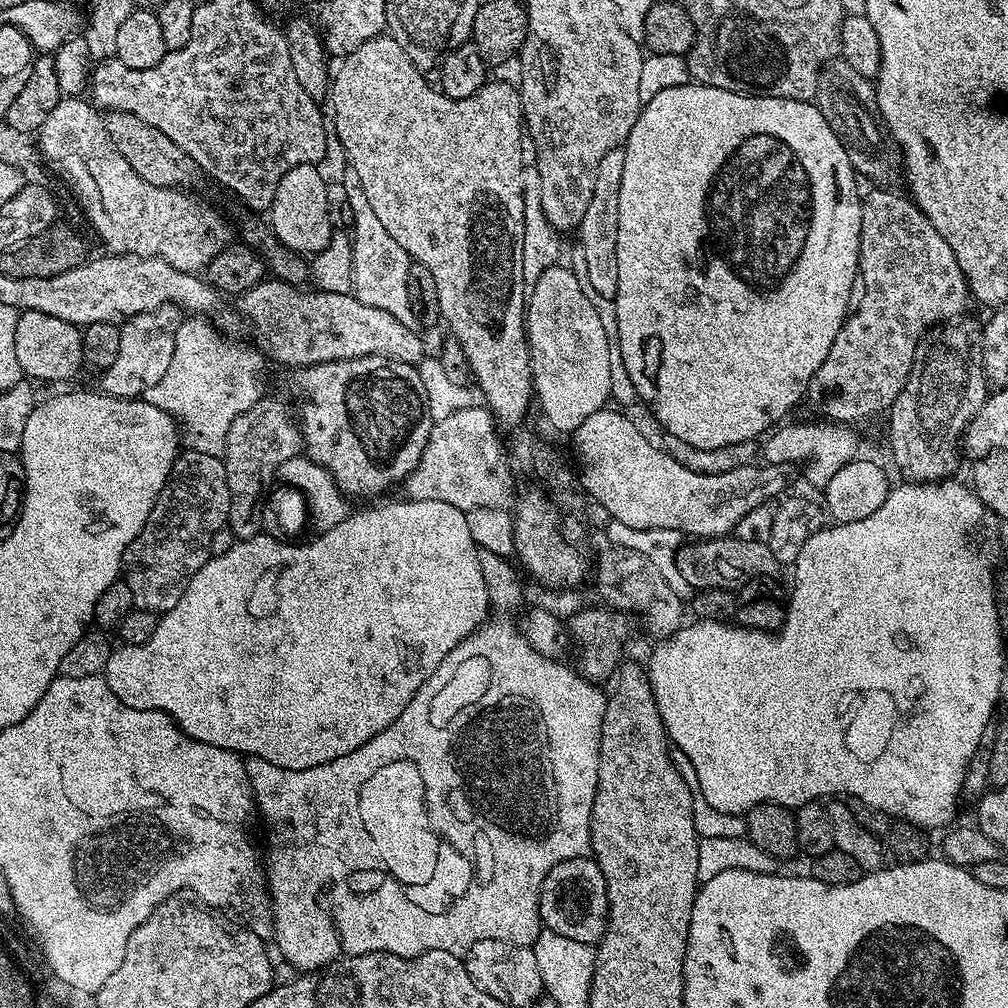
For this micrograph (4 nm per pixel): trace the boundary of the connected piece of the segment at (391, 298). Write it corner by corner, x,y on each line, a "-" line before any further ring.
349,177
344,184
344,196
348,199
348,208
352,211
352,292
366,306
374,306
378,310
386,310
386,314
392,314
402,326
416,328
414,310
410,310
410,298
406,294
406,274
410,257
390,233
382,226
382,221
376,217
366,199
362,194
362,182
356,177

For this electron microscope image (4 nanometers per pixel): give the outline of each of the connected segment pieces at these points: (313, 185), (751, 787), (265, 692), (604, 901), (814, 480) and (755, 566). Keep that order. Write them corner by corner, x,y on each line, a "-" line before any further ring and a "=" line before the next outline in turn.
299,164
289,168
280,179
270,209
270,227
275,236
290,250
315,254
330,242
334,231
332,212
328,209
328,184
321,169
314,164
=
945,478
939,482
900,482
897,488
895,485
889,491
888,497
882,502
882,506
878,506
878,510
874,510
874,514
870,514
870,518
862,518
862,522
833,523
831,526
819,528
808,539
806,546
802,546
802,550
798,554
794,565
796,577
792,580
792,592
790,588
790,595
786,600
784,625
779,630
763,632
757,628
742,628
735,622
696,618
691,621
693,624
691,622
685,623
675,634
661,639
657,643
660,645
652,652
652,661
646,664
648,681
652,687
654,702
658,706
658,714
662,718
664,729
668,731
669,741
675,747
677,744
680,747
680,750
678,750
679,755
690,758
690,766
694,766
694,774
696,775
694,788
698,793
699,799
701,801
704,799
714,811
721,812
724,816
743,817
750,809
759,804
780,804
784,808
795,810
804,804
811,804
824,798
820,796
843,798
848,795
854,795
857,798
862,798
867,806
884,811
891,818
895,818
897,821
905,824
915,825
921,830
933,830
932,828
940,827
940,829
943,829
945,826
951,825
955,821
952,819
956,816
956,803
962,800
964,775
968,769
968,763
974,754
974,750
978,750
978,742
982,742
982,734
986,730
986,726
993,723
992,707
995,706
996,699
1000,696
1000,687
1004,684
1004,656
1000,653
1002,641
1000,638
1000,623
996,613
996,581
994,579
998,572
998,569
996,569
996,559
1000,556
999,526
1001,527
998,523
998,518
977,498
971,487
967,483
959,484
956,478
=
399,498
393,504
380,504
377,508
364,508
361,512
353,511
342,522
338,522
338,526
334,526
330,530
319,533
309,544
298,544
300,542
289,542
287,539
276,539
267,534
261,534
250,538
249,540
236,540
230,550
226,550
226,554
211,557
198,570
198,574
194,574
194,578
190,578
190,582
186,586
186,590
182,594
182,598
176,603
169,612
163,613
156,621
156,629
154,634
150,634
150,638
144,644
124,644
117,647
112,653
112,657
106,662
103,670
104,681
108,684
108,689
123,702
130,704
138,710
158,710
164,712
167,716
172,717
176,724
180,727
184,735
189,736
191,740
197,740
203,744
210,746
218,746
225,748
231,752
239,752
245,757
251,758
256,754
260,756
272,756
272,760
276,764
316,764
321,762
320,758
338,757
344,753
344,732
352,738
352,740
369,741
372,732
381,733
384,730
384,724
388,724
392,720
392,716
400,716
402,710
406,710
406,706
410,706
410,698
414,698
414,694
428,681
430,676
434,674
434,670
438,669
442,660
460,642
462,642
472,632
476,632
489,619
490,613
489,594
486,586
486,579
483,577
482,563
479,561
481,549
477,547
474,538
471,537
470,529
467,526
467,518
461,508
450,506
450,502
438,502
437,500
410,500
407,498
=
591,855
558,862
540,883
540,923
544,928
562,934
574,942
599,945
608,925
608,895
606,878
=
823,421
824,424
810,422
789,422
779,425
766,439
762,446
765,459
795,458
794,456
808,456
809,470
806,480
809,486
822,492
830,484
834,475
842,466
846,466
857,457
858,436
851,429
851,425
842,422
=
735,534
720,536
716,539
697,539
679,549
675,559
683,583
688,583
692,590
701,588
739,589
741,584
756,576
777,575
782,565
776,561
770,546
763,540
741,540

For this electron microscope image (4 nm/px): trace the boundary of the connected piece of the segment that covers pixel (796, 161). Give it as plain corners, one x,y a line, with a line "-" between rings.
695,82
662,90
660,94
643,101
638,118
634,122
634,130
630,130
628,140
622,147
624,150
624,165
622,166
622,186
618,190
618,242
616,243
618,246
618,290
616,291
615,303
622,362
625,363
630,382
636,388
636,395
656,415
660,425
666,430
670,430
670,434
683,438
685,442
690,442
690,446
698,446
702,450
714,450
718,446
730,446
734,442
746,442
763,437
765,433
775,429
785,419
783,416
799,400
805,399
808,384
814,378
818,366
822,366
822,362
826,362
826,354
830,354
830,346
834,346
834,338
838,338
838,330
850,315
850,305
854,300
854,289
857,287
860,271
862,191
860,192
859,186
856,185
858,173
853,168
838,134
834,134
834,130
830,130
830,122
826,122
826,118
820,113
815,103
806,100
791,100
781,96
754,96
742,92
718,90
714,86

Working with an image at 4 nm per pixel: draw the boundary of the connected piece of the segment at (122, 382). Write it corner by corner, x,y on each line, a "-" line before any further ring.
170,303
123,321
119,325
118,358
114,358
114,362
110,362
110,366
99,373
99,391
110,396
121,396
124,400
143,397
144,392
166,374
181,319
182,310

